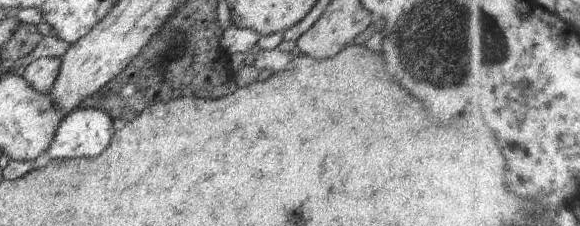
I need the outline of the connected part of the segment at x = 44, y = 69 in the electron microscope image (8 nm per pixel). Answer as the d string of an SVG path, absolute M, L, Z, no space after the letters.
M37 58L22 71L26 82L38 92L48 95L55 85L61 68L61 58Z

